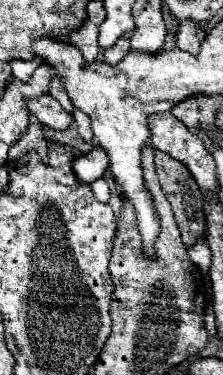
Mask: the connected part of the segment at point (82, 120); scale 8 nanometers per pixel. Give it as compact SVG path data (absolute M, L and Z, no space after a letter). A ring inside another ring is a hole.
M74 108L74 120L76 120L76 124L78 124L80 136L82 136L86 142L92 142L94 136L92 136L92 130L90 130L90 118L88 118L88 114L84 114L82 110Z

